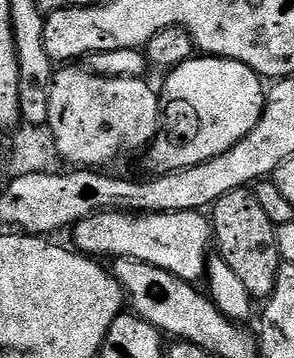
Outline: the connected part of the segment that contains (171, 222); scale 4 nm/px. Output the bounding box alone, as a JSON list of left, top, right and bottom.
[72,211,212,281]

